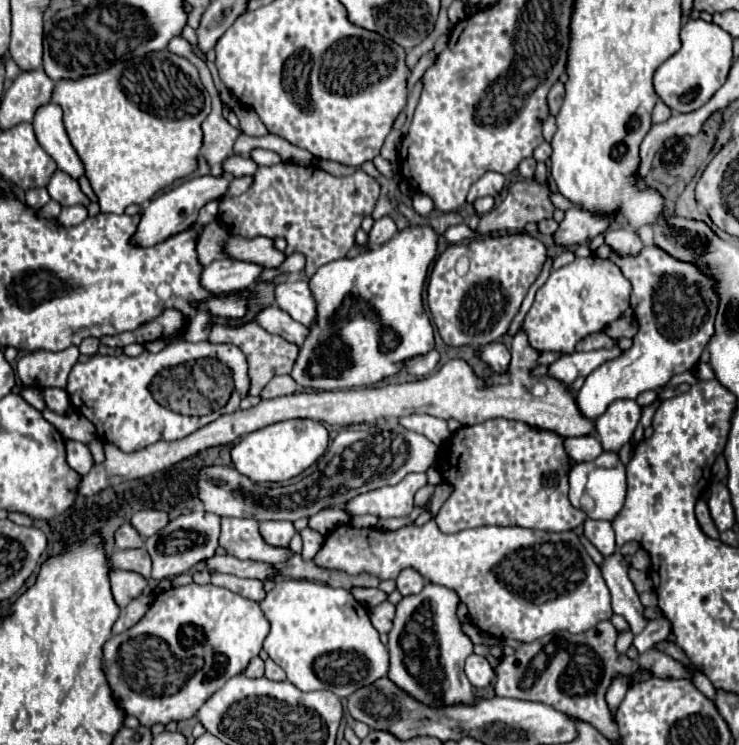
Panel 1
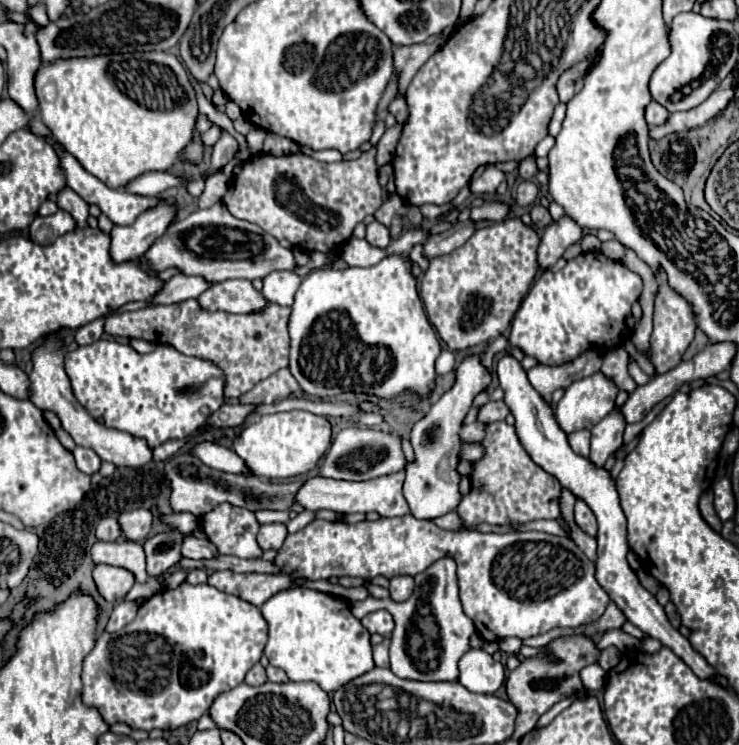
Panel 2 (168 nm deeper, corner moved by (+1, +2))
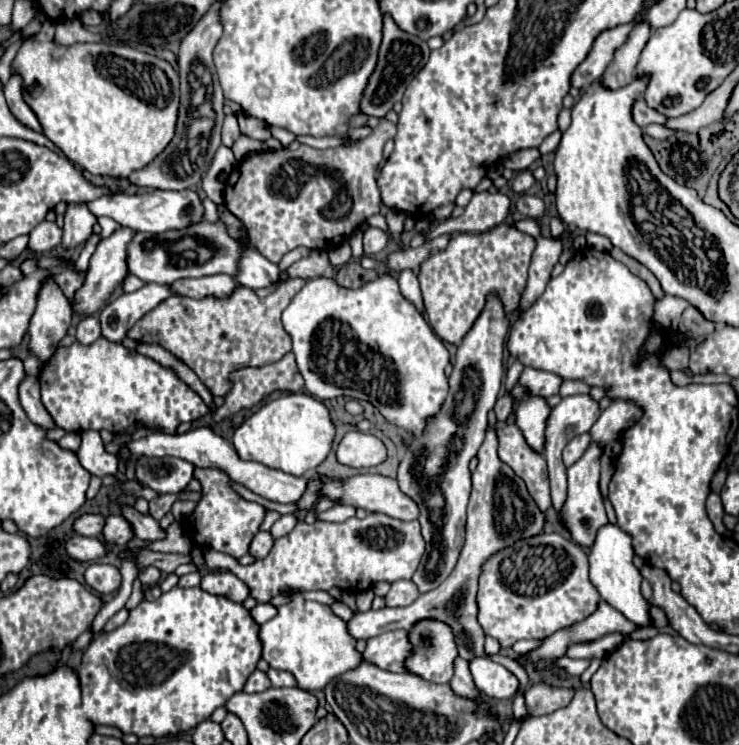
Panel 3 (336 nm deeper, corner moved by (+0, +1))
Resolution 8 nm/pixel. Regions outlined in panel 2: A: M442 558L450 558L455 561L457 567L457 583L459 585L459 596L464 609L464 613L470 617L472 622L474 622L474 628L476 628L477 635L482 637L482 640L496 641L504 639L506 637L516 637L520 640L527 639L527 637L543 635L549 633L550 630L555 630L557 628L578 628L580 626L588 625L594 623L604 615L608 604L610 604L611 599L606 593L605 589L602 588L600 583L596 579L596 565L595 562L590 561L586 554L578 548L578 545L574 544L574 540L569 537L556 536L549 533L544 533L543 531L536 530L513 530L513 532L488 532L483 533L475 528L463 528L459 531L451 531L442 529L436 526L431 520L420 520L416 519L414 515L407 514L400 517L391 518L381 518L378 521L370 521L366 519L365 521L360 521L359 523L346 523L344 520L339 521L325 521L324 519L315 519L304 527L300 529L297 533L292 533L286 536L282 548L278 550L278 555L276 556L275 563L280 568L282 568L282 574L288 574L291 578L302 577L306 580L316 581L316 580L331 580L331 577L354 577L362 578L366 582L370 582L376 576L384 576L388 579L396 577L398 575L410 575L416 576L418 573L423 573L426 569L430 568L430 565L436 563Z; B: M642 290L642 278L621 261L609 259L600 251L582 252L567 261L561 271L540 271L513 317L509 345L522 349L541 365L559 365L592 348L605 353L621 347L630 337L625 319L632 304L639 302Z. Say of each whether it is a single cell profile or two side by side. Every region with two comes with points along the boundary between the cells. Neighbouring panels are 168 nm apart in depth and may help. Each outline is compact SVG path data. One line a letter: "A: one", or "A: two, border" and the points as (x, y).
A: one
B: one

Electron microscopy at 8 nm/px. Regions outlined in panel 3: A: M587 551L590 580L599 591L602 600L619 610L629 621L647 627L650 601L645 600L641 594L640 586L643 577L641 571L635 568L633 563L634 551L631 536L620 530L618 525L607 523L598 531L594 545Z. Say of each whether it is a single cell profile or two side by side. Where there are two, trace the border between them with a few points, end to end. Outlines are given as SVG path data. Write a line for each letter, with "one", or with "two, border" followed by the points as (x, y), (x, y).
A: one

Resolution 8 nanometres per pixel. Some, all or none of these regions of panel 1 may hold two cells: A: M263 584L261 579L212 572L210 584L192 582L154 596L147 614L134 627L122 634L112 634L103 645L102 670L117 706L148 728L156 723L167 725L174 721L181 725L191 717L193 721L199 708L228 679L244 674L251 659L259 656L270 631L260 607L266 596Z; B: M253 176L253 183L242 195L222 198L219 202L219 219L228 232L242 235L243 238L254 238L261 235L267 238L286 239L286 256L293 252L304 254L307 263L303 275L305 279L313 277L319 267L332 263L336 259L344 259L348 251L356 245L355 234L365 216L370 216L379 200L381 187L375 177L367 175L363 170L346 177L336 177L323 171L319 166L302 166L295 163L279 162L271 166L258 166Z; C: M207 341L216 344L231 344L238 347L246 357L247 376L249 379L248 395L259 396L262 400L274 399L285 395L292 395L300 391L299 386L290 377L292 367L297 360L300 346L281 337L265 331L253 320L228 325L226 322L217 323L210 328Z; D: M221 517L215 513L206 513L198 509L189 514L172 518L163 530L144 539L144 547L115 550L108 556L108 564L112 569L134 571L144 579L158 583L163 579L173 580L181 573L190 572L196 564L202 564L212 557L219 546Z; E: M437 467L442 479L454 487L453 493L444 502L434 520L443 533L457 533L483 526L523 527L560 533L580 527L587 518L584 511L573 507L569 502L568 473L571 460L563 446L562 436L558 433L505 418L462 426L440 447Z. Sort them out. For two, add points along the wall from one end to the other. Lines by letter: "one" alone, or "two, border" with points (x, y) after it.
A: two, border (210, 584), (224, 586), (259, 603)
B: one
C: two, border (289, 374), (276, 374), (258, 395)
D: two, border (144, 547), (151, 560), (151, 580)
E: one

